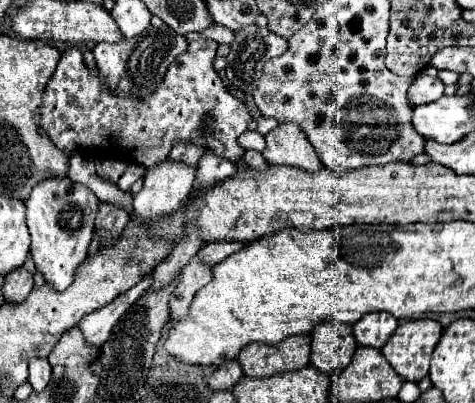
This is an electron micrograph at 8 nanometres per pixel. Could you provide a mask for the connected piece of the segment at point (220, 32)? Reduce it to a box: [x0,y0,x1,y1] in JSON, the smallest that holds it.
[186,24,234,44]

